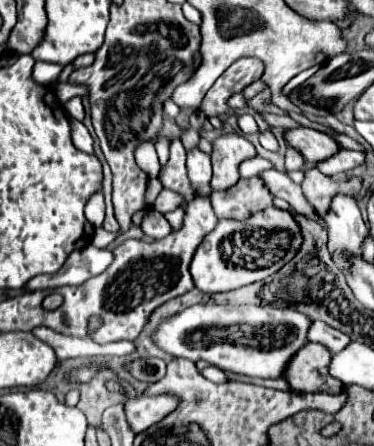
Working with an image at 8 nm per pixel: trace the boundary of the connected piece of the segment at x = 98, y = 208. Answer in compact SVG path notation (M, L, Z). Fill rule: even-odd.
M103 190L95 192L85 206L85 217L95 228L103 225L105 219L105 200L103 200Z

